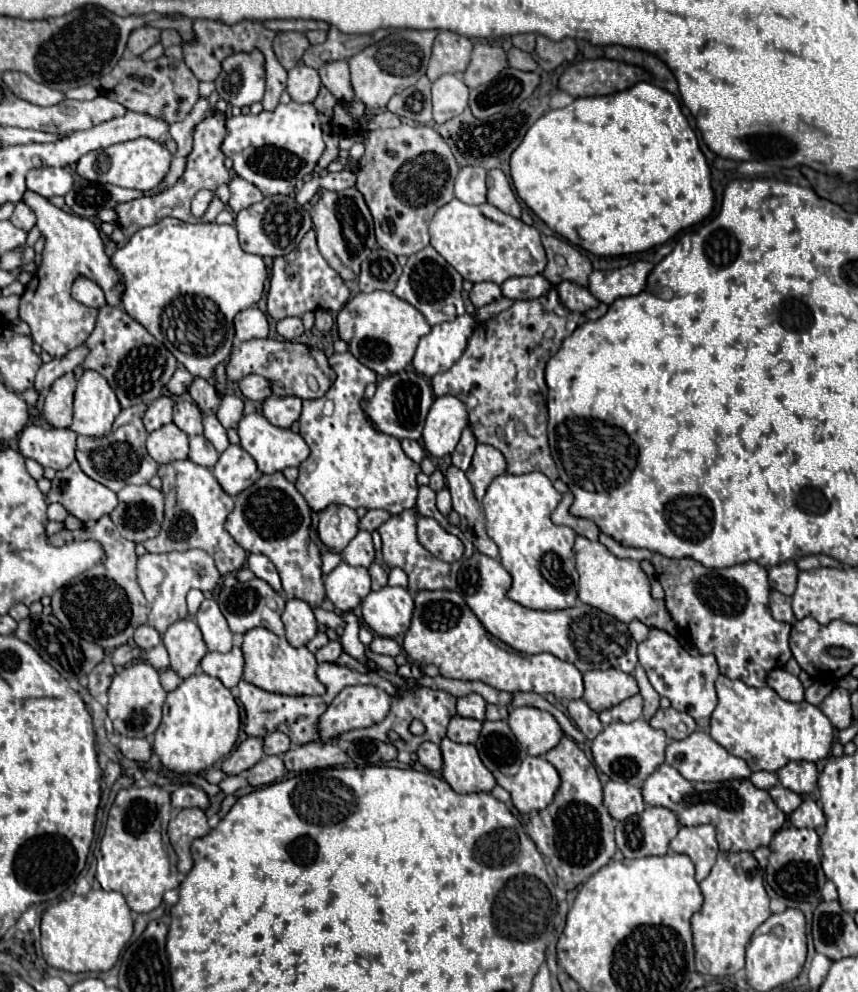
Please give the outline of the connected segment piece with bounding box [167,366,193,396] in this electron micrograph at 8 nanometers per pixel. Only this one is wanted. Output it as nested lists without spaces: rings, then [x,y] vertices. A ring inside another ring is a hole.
[[[179,366],[177,372],[173,374],[171,382],[167,384],[167,388],[169,388],[169,392],[171,392],[173,396],[179,396],[179,394],[187,392],[187,386],[191,384],[191,380],[193,380],[193,376],[187,374],[187,370],[183,370],[183,366]]]

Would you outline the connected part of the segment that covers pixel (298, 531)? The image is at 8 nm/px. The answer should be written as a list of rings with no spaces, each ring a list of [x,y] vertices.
[[[283,472],[263,474],[253,486],[235,498],[235,508],[225,522],[233,540],[245,552],[265,554],[277,568],[285,596],[305,600],[311,608],[319,608],[325,600],[321,554],[311,540],[311,508]]]

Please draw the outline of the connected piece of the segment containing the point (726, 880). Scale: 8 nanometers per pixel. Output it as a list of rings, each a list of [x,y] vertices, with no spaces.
[[[721,852],[717,856],[711,874],[699,884],[703,892],[703,906],[699,914],[691,916],[691,930],[695,942],[695,964],[697,972],[709,976],[729,976],[745,966],[745,946],[753,930],[769,918],[769,896],[763,886],[763,872],[751,852]]]

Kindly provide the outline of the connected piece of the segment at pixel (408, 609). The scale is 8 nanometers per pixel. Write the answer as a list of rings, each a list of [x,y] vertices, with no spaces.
[[[383,586],[377,592],[369,592],[361,602],[361,614],[365,624],[377,634],[395,638],[405,634],[411,624],[413,598],[405,588]]]

